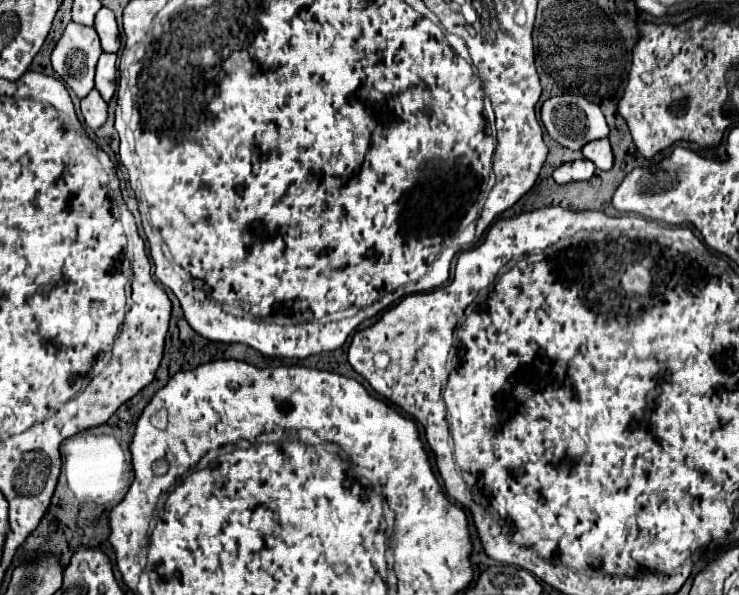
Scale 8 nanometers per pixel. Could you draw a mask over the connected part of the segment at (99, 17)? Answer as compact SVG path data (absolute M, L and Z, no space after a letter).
M102 7L98 13L96 13L96 19L94 19L94 29L102 41L102 49L108 51L108 53L116 53L118 47L120 47L120 33L118 33L118 27L116 27L116 19L114 19L114 13L106 7Z

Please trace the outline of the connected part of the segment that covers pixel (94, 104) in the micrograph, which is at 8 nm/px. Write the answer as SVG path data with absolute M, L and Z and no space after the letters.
M92 89L90 95L86 95L86 99L82 99L80 103L82 103L80 109L82 109L82 115L84 115L86 125L90 129L98 129L106 121L106 117L108 117L108 113L106 113L106 107L108 105L102 99L102 95L98 93L98 89Z

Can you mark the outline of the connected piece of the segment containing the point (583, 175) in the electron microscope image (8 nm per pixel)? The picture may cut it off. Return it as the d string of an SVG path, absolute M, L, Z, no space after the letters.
M578 159L578 161L570 161L570 163L564 163L560 165L556 171L554 171L554 181L556 183L572 183L572 181L586 181L594 175L596 167L594 163L590 163L588 159Z

